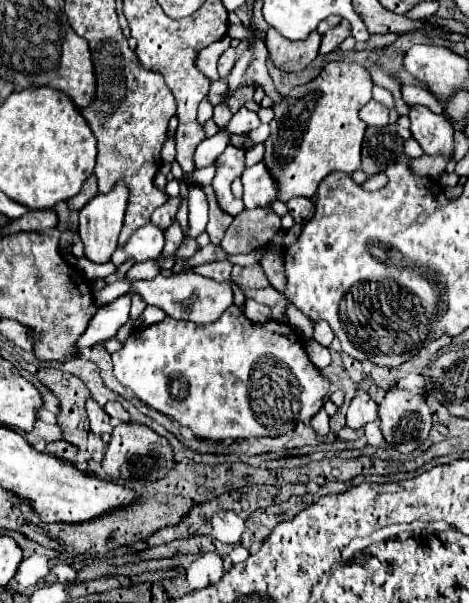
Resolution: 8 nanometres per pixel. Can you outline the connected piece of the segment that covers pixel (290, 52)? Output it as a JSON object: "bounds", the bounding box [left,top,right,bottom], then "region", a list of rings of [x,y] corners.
{"bounds":[267,27,321,71],"region":[[[273,27],[267,29],[267,51],[273,65],[281,71],[303,71],[319,53],[321,35],[313,31],[305,41],[285,41]]]}

